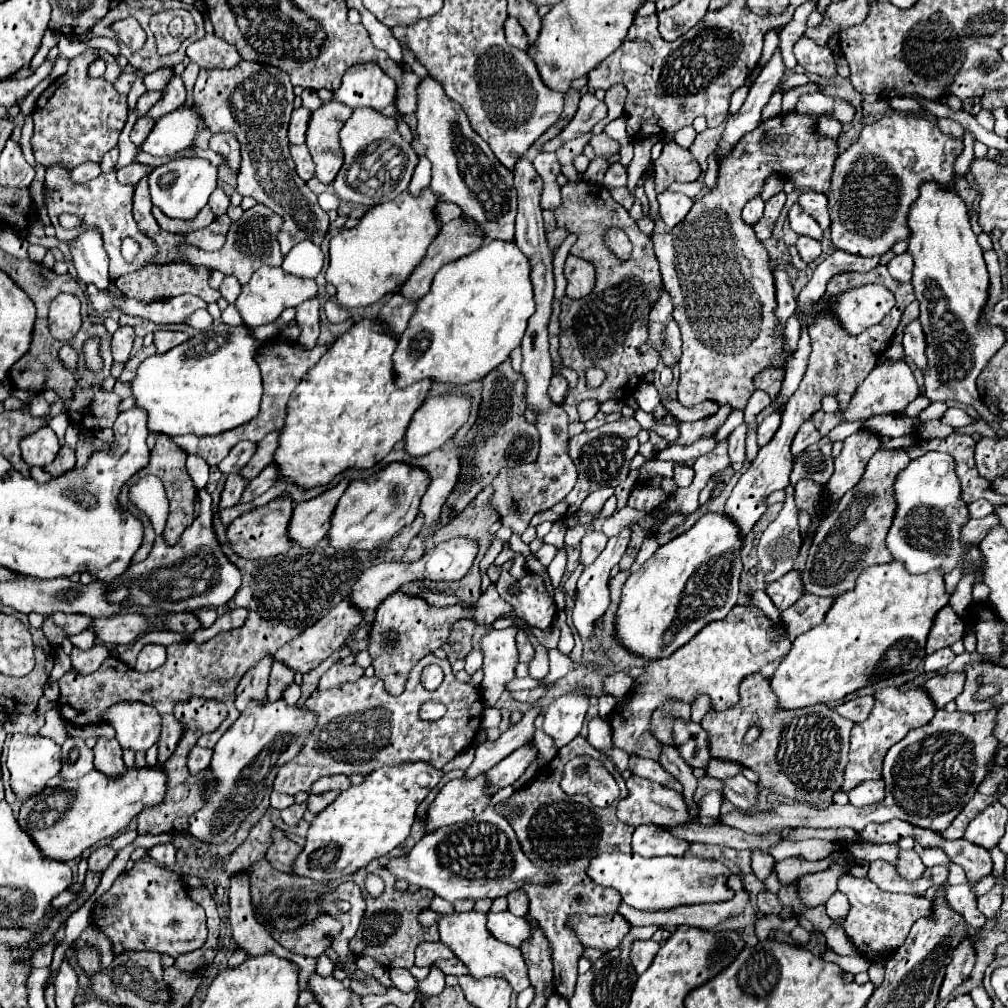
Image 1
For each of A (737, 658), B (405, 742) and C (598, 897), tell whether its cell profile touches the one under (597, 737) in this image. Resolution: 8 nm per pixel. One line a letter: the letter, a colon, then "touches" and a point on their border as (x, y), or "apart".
A: touches (612, 733)
B: apart
C: touches (591, 744)

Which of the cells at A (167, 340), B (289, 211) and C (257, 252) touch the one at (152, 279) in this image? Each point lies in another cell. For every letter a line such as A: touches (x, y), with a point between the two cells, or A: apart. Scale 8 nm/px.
A: apart
B: apart
C: touches (202, 265)

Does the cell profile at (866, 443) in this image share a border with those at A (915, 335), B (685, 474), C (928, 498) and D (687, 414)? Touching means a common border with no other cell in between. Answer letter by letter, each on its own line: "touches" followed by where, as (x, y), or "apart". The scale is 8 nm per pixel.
A: apart
B: apart
C: apart
D: apart

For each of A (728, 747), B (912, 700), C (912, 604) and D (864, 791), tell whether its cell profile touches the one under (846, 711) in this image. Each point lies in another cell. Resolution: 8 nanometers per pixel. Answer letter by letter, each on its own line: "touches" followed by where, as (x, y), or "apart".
A: touches (840, 715)
B: touches (869, 714)
C: touches (840, 701)
D: apart

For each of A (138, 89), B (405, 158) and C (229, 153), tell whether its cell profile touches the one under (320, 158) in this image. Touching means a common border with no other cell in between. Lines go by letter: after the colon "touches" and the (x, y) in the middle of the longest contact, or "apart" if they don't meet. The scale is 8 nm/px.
A: apart
B: touches (341, 146)
C: apart

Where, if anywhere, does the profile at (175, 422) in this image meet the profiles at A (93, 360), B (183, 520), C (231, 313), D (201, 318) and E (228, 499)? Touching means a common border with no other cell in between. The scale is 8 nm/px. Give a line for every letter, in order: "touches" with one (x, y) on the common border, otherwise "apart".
A: apart
B: touches (164, 435)
C: touches (231, 325)
D: touches (206, 329)
E: apart

